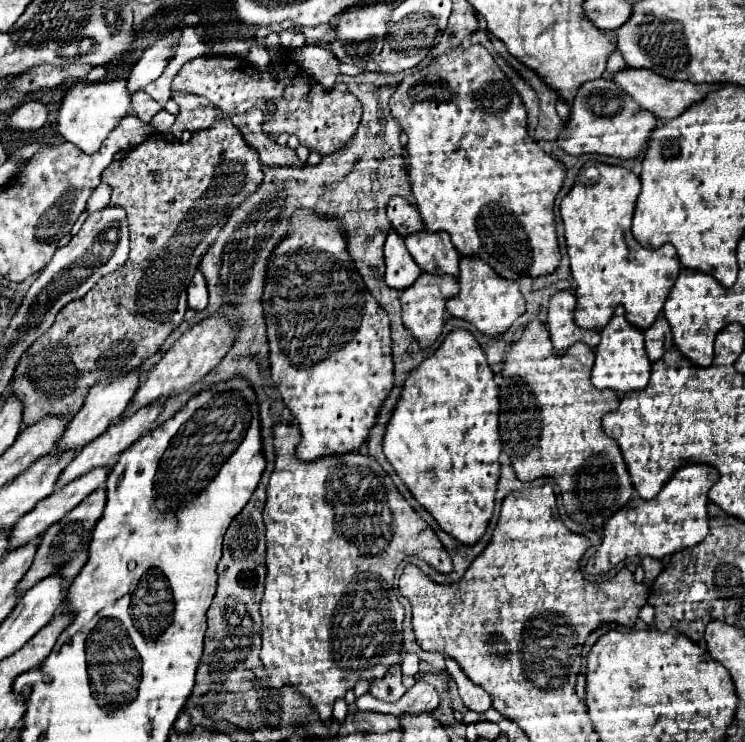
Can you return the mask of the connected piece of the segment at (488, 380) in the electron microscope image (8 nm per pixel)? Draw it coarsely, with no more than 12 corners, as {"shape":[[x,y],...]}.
{"shape":[[472,333],[410,373],[384,455],[462,545],[500,479],[498,387]]}

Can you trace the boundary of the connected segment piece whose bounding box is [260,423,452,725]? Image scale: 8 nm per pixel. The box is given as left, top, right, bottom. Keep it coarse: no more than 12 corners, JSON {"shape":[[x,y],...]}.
{"shape":[[374,457],[266,489],[268,687],[328,725],[402,663],[396,567],[452,561]]}

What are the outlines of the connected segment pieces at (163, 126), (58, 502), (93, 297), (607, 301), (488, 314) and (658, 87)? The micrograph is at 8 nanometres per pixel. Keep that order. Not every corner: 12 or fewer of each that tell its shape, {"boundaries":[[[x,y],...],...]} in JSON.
{"boundaries":[[[160,111],[150,121],[158,133],[164,133],[176,121],[168,111]],[[110,469],[56,489],[10,535],[16,549],[58,523],[108,477]],[[232,121],[104,169],[130,257],[22,355],[24,425],[72,417],[184,321],[262,183]],[[590,161],[560,205],[582,329],[638,329],[678,279],[632,235],[640,179]],[[460,259],[448,315],[500,337],[526,311],[516,281]],[[648,69],[614,81],[662,121],[684,113],[718,85],[670,81]]]}

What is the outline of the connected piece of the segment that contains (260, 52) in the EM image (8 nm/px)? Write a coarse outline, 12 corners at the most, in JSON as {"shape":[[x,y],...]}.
{"shape":[[252,47],[246,55],[250,65],[268,67],[270,55],[262,47]]}

